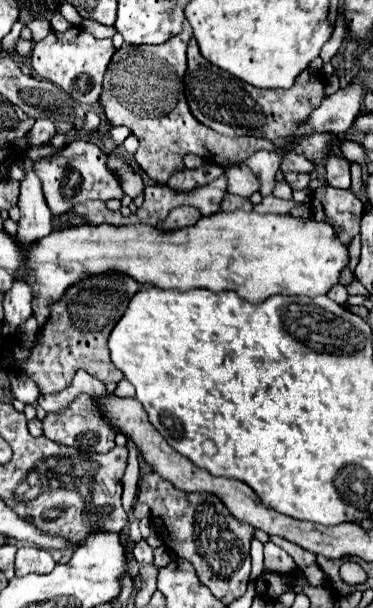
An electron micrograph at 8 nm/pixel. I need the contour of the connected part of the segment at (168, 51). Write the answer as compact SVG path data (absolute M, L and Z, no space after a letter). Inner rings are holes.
M185 22L183 30L177 36L173 36L171 40L167 40L165 44L161 44L161 46L137 46L137 48L129 48L129 44L123 44L113 54L113 60L111 60L107 72L105 72L105 88L103 88L103 94L101 94L101 100L99 100L101 106L103 106L103 110L105 110L105 116L107 116L107 120L113 126L127 126L127 128L133 130L133 134L139 138L135 162L157 184L165 184L173 172L183 170L183 156L189 154L189 152L199 154L201 158L205 158L211 164L233 166L233 164L245 162L257 150L273 150L275 148L269 140L221 136L221 134L209 130L207 126L199 124L191 116L189 106L185 104L185 94L183 94L183 74L185 74L185 68L187 68L185 50L187 50L187 44L189 44L191 36L193 36L193 30L191 30L189 22Z

